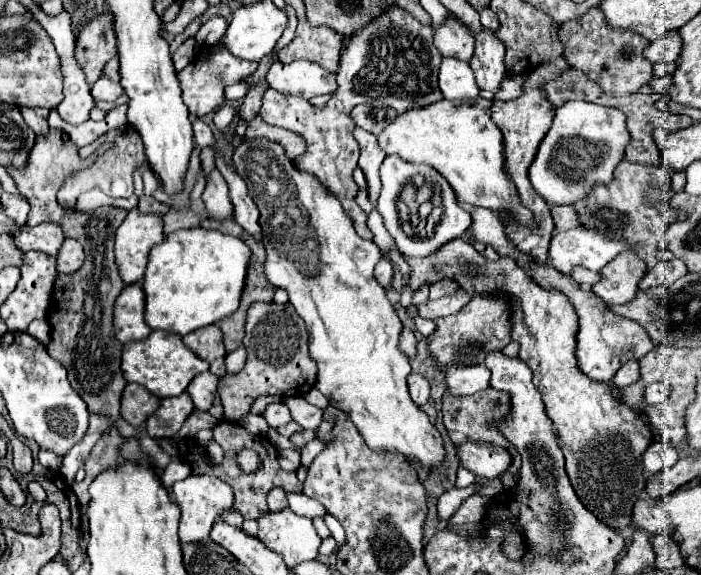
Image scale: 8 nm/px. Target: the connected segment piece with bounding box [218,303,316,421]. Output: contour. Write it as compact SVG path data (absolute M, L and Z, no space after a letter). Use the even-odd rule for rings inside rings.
M254 303L248 309L246 319L246 365L234 375L224 375L218 383L218 393L224 405L224 417L230 421L240 421L248 415L252 401L258 395L292 397L306 395L316 383L316 363L306 349L308 333L302 319L290 303Z

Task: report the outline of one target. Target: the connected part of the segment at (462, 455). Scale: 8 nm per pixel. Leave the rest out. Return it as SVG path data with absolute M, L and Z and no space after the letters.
M466 441L462 445L456 445L456 457L464 469L482 479L500 477L510 467L510 453L494 443L484 441Z

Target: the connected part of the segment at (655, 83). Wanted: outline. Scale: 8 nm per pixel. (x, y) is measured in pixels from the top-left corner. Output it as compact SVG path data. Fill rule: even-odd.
M672 74L665 75L663 77L654 76L649 82L649 86L653 92L658 94L665 94L672 83Z

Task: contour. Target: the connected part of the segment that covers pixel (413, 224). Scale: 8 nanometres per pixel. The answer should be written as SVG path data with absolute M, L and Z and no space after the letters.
M388 155L380 167L380 179L382 193L376 201L376 209L400 253L424 257L440 249L444 243L464 235L470 227L470 213L458 205L456 193L452 193L448 181L444 181L434 167L408 163L398 155Z

